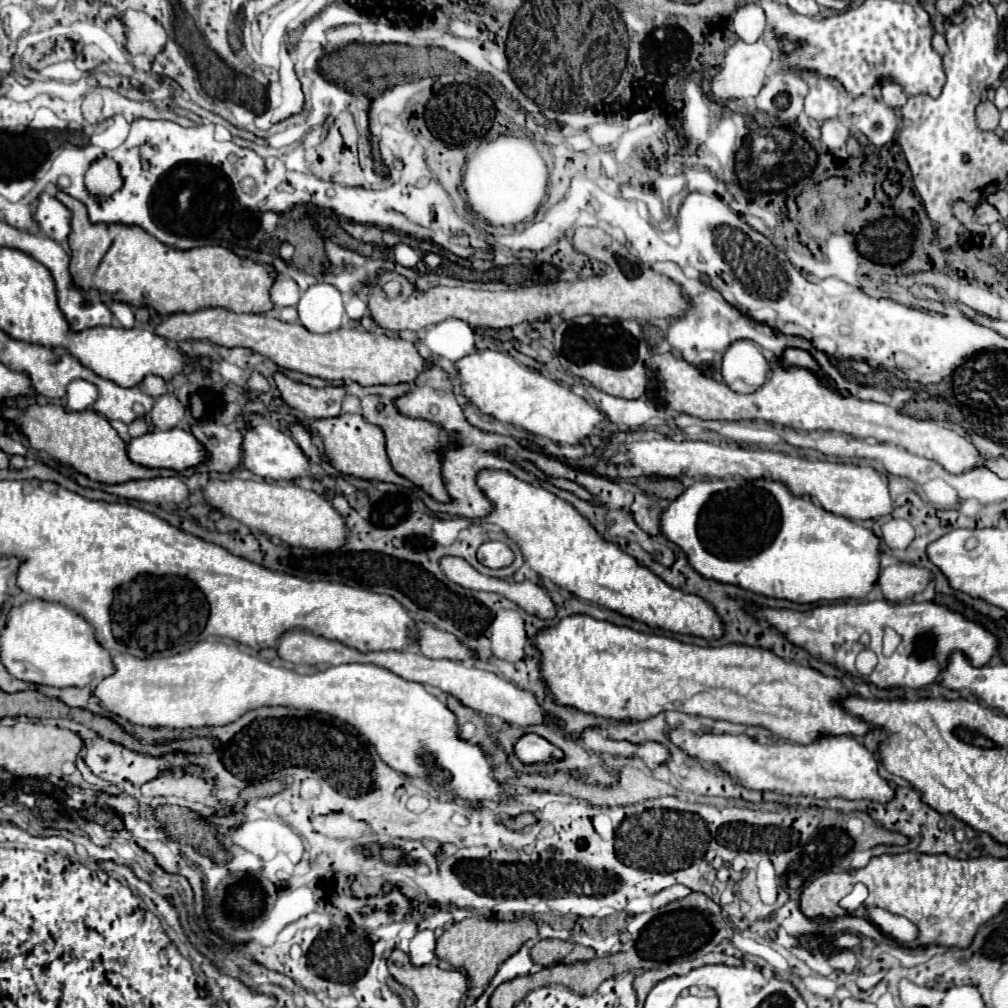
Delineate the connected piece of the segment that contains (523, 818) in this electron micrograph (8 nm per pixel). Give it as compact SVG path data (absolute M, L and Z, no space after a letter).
M524 813L524 815L518 815L518 817L514 817L514 819L508 819L508 821L504 821L508 827L514 827L514 829L522 829L522 827L526 827L526 825L532 825L536 819L530 815L530 813Z

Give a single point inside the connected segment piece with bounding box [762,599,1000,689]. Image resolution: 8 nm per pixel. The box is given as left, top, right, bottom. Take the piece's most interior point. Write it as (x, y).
(930, 633)

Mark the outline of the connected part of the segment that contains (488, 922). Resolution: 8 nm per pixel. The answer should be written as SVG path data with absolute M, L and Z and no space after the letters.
M466 917L446 929L436 941L436 955L440 959L450 961L454 967L464 969L470 979L470 991L466 1003L476 1001L476 993L484 993L490 979L496 975L498 965L504 963L510 955L514 955L524 941L538 937L538 925L532 919L516 919L516 921L496 921L496 919L476 919Z

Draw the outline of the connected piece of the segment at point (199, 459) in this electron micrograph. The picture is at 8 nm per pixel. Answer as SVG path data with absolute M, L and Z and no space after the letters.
M170 429L170 431L150 431L142 437L132 439L126 445L128 457L132 463L150 467L150 469L172 469L172 471L184 471L190 467L198 467L210 459L204 445L186 429Z

